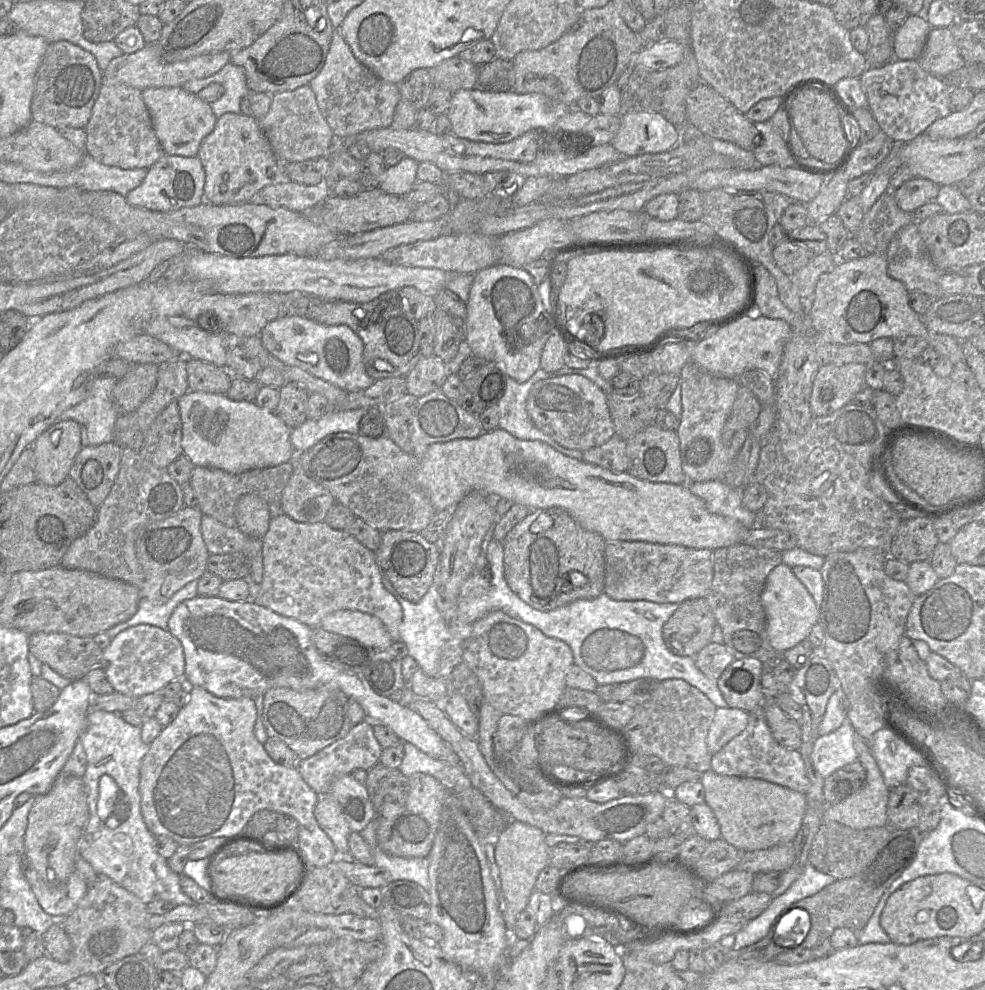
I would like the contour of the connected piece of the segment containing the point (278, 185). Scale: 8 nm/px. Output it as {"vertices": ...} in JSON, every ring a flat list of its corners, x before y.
{"vertices":[[286,179,265,186,249,202,302,213,331,194,332,187,328,185,306,185]]}

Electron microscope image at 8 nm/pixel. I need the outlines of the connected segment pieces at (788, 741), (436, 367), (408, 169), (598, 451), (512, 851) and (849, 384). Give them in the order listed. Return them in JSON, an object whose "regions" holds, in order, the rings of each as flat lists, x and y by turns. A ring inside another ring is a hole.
{"regions":[[[764,700,762,706,774,739,785,748,799,750,801,746,800,724,784,713,775,700]],[[436,356,422,357,415,367,405,376,407,393,424,396,440,391,447,375,445,362]],[[404,157,398,164,387,167,378,187,391,195,405,196,418,181,418,165,414,159]],[[616,434,606,443,582,451,582,460,612,472,627,472,629,457,627,455,627,440]],[[514,820,494,840,502,913,510,935,518,915,527,909,538,874,550,865,551,848,545,843,545,837,539,828]],[[862,363,821,364,813,378,812,417,828,416,850,403,865,387,866,367]]]}

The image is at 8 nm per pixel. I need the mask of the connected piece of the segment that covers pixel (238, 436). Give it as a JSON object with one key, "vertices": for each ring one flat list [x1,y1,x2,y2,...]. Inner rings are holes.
{"vertices":[[188,391,176,402,182,422,182,451,194,466,240,474,252,469,281,465,296,455,290,442,291,429,274,412,260,408,254,402,233,401,223,394,196,391]]}

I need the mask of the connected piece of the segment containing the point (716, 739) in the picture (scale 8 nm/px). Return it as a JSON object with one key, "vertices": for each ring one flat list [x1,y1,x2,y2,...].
{"vertices":[[717,707,710,725,707,746,713,755,740,734,749,721,749,713,739,708]]}

